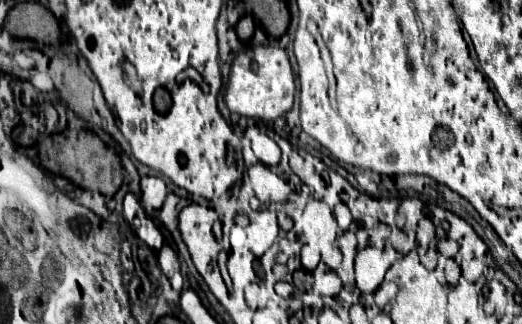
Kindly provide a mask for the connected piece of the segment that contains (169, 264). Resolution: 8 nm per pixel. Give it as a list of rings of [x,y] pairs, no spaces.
[[[164,244],[164,246],[158,250],[158,264],[160,264],[160,270],[162,270],[168,278],[172,278],[174,274],[180,272],[178,256],[174,254],[174,250],[172,250],[168,244]]]

